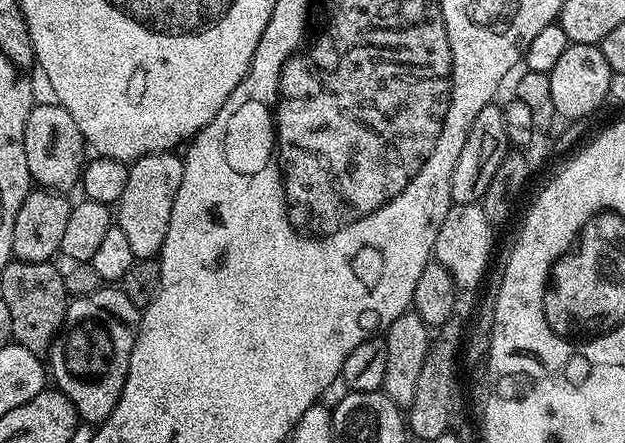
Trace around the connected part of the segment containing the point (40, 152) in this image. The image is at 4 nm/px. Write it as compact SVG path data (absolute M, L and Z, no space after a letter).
M38 102L30 109L24 126L24 158L28 158L30 179L39 189L70 194L82 179L84 141L72 114L62 104L49 103Z

